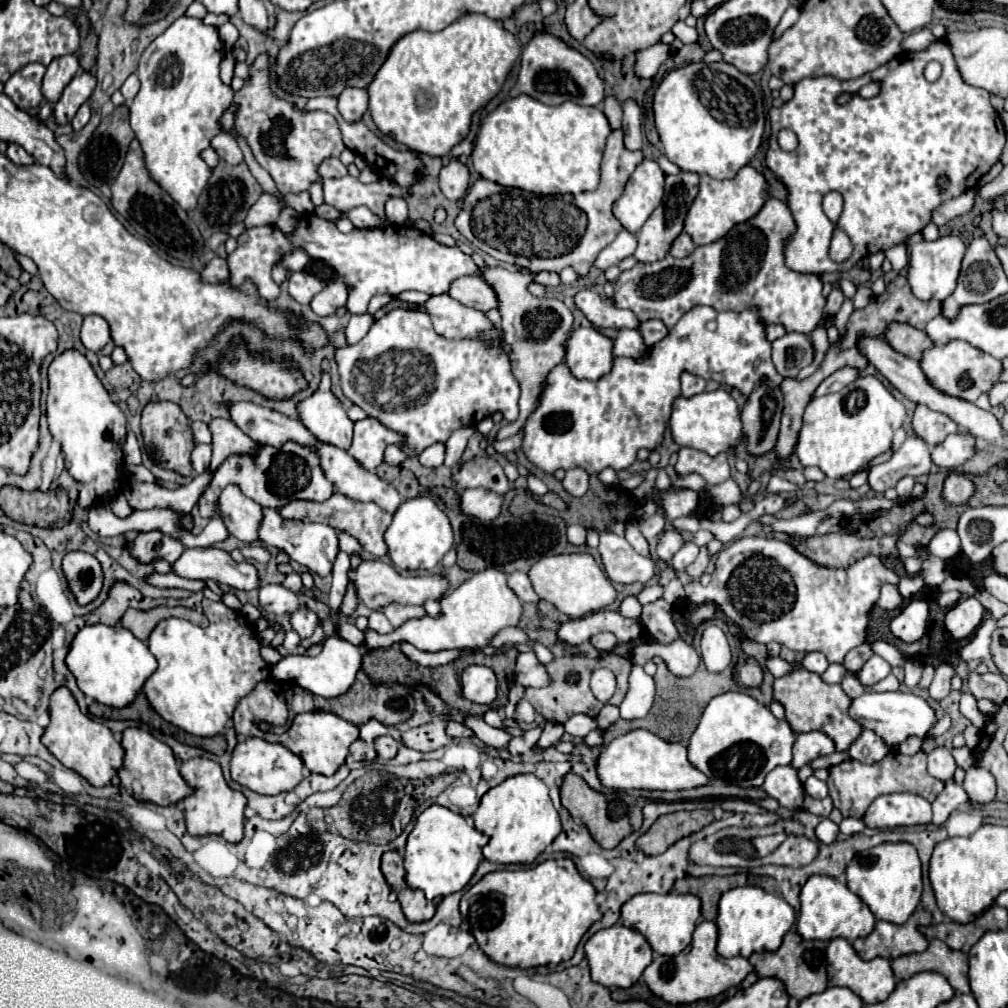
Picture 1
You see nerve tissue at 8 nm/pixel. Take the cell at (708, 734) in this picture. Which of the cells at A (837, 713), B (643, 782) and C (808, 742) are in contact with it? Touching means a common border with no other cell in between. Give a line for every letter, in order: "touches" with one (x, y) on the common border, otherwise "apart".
A: touches (790, 726)
B: touches (694, 766)
C: touches (792, 748)

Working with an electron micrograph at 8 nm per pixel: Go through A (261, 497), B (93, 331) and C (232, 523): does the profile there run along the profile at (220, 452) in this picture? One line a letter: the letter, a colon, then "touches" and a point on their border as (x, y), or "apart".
A: touches (237, 453)
B: apart
C: apart

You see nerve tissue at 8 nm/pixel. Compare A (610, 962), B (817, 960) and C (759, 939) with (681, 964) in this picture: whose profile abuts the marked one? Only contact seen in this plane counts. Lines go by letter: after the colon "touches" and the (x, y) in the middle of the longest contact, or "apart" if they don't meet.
A: touches (646, 966)
B: touches (751, 964)
C: touches (716, 944)

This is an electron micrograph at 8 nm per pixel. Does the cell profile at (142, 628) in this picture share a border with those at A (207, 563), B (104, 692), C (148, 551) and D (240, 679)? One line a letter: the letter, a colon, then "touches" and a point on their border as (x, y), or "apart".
A: apart
B: touches (132, 633)
C: apart
D: touches (185, 620)

